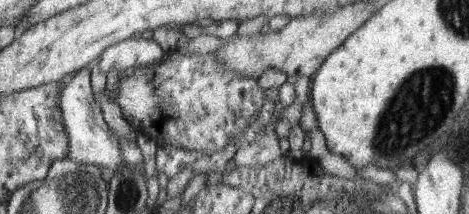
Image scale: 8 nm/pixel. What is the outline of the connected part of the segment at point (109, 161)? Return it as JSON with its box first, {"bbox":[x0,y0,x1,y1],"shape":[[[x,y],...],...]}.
{"bbox":[60,62,127,172],"shape":[[[96,62],[88,64],[88,66],[75,74],[72,80],[68,82],[68,85],[66,85],[66,89],[62,91],[60,106],[64,129],[68,133],[69,140],[67,158],[80,164],[93,164],[108,170],[108,172],[116,172],[127,164],[122,150],[120,150],[120,143],[104,121],[102,111],[94,100],[91,87],[91,72],[96,67]]]}

